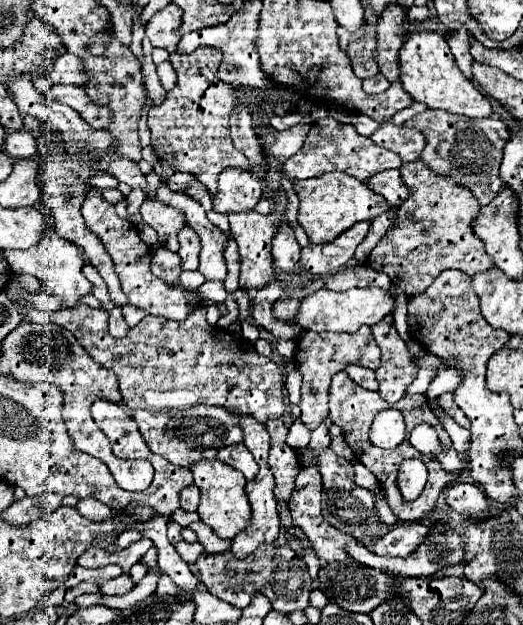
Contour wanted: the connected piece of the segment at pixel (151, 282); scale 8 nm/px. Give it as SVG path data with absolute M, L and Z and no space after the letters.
M92 187L88 191L88 195L82 203L82 217L86 219L88 229L100 237L106 251L110 253L114 267L116 267L116 273L118 273L120 283L122 283L122 291L126 293L130 305L144 309L146 314L163 316L175 321L184 320L190 311L196 308L198 302L195 305L188 304L187 292L182 289L182 286L170 287L164 281L160 281L156 275L152 275L152 271L150 271L150 259L152 259L150 247L138 237L138 231L130 221L120 219L116 215L114 205L102 197L100 189Z

